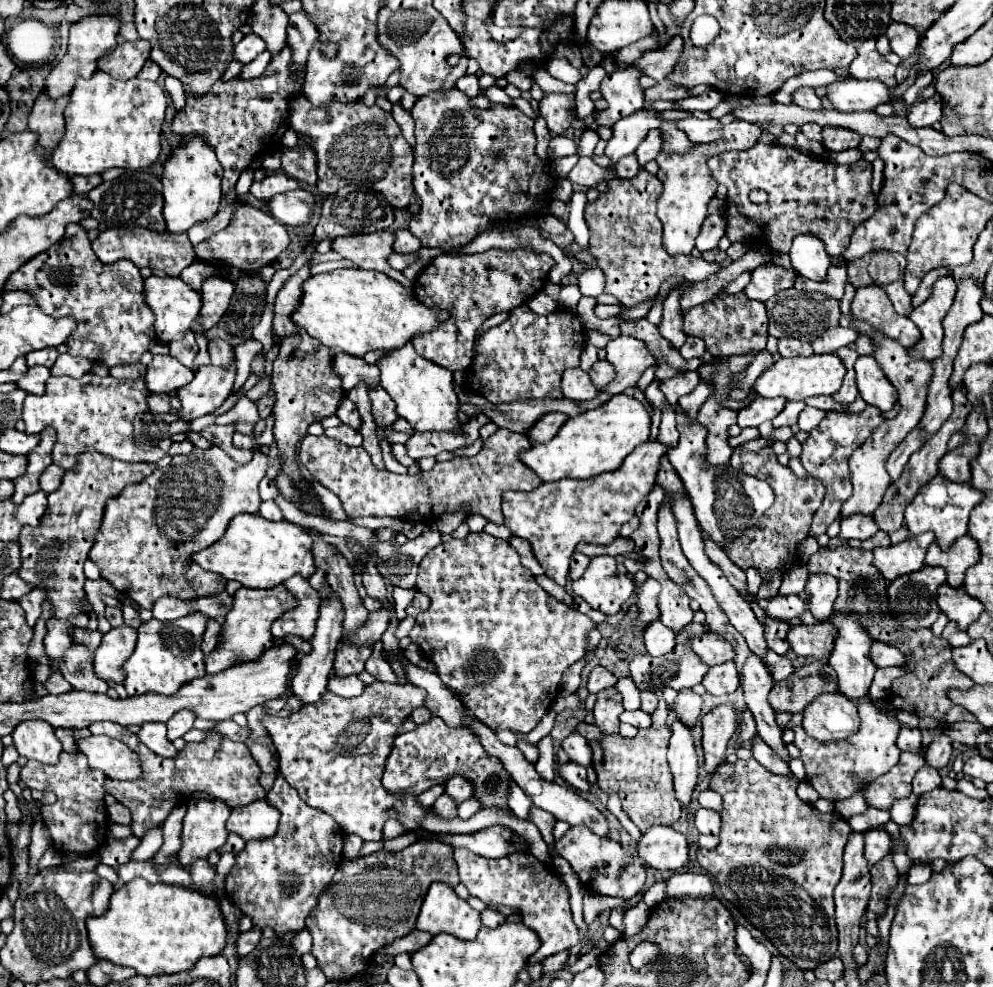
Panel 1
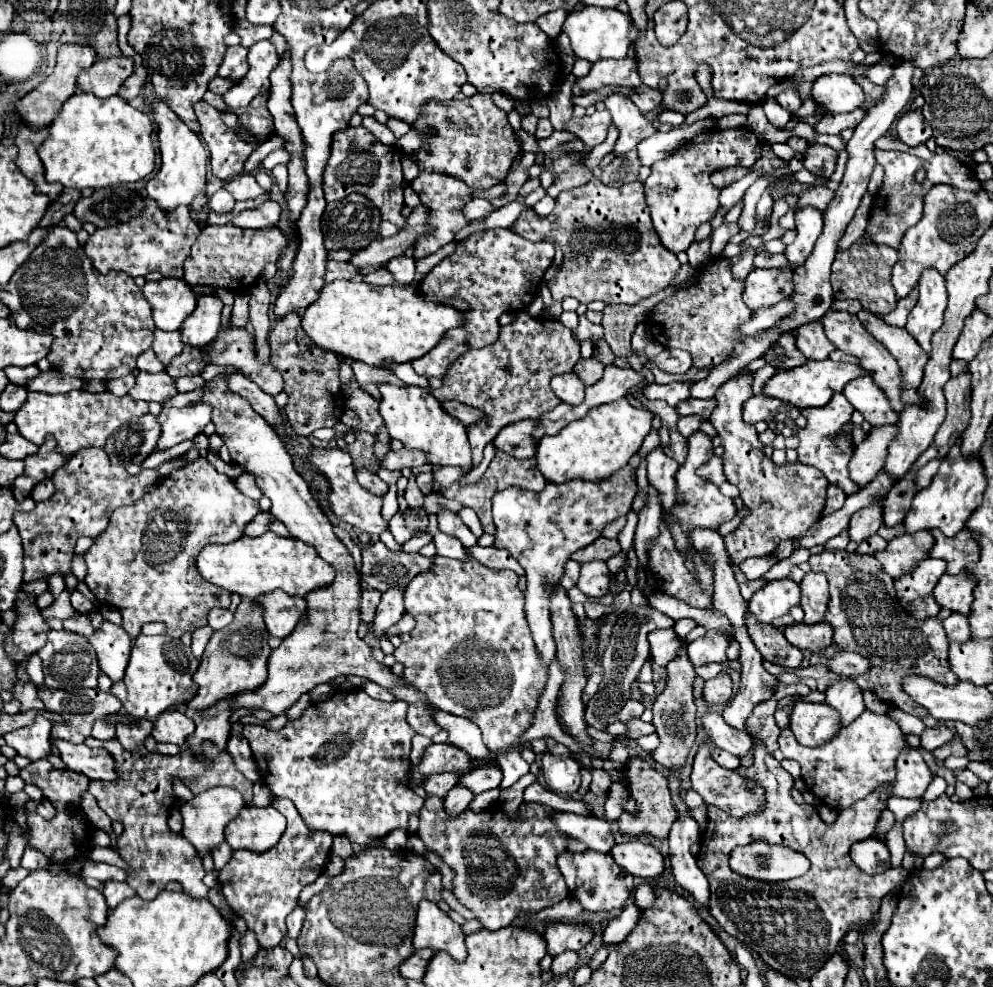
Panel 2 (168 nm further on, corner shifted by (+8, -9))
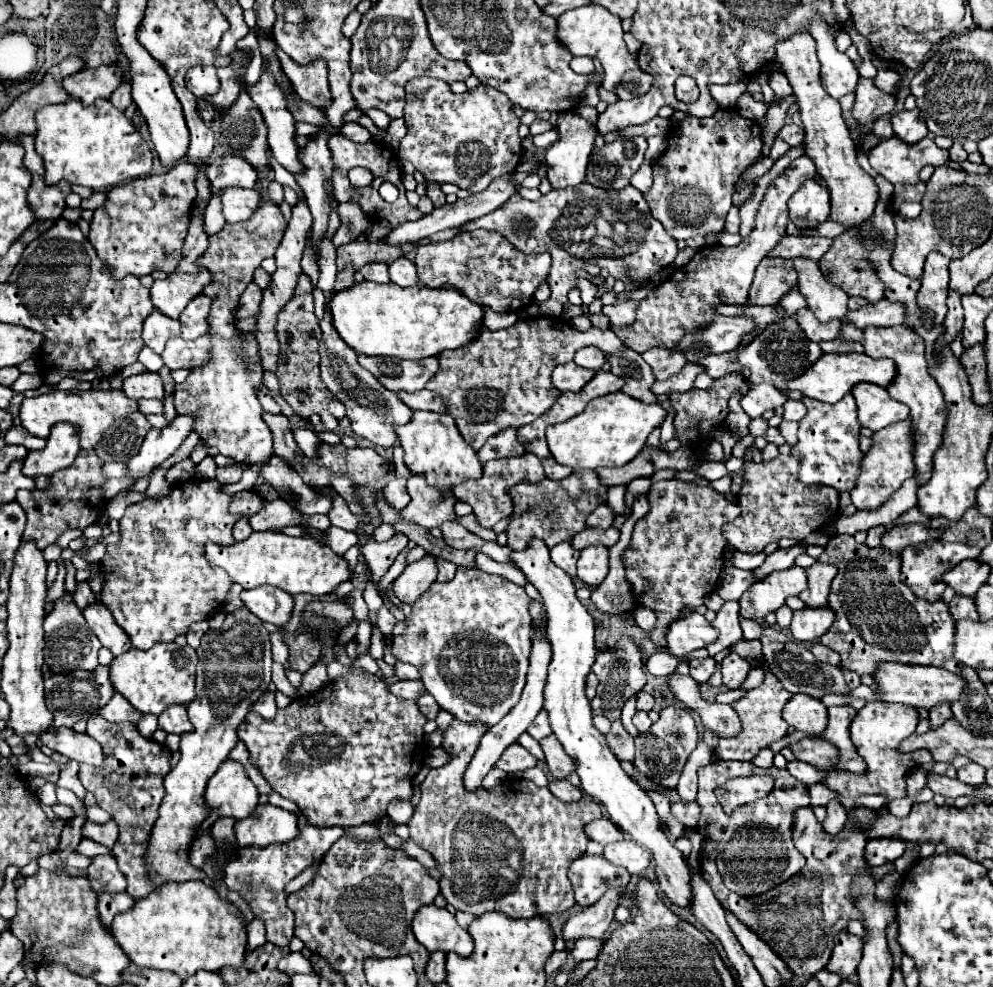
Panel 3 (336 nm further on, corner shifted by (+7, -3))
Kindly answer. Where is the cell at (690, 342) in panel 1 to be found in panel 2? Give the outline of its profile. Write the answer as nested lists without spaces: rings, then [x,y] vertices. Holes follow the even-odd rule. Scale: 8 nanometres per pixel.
[[[664,349],[660,355],[656,355],[652,359],[652,363],[656,363],[656,367],[664,373],[686,373],[692,367],[692,359],[688,351],[682,349]]]

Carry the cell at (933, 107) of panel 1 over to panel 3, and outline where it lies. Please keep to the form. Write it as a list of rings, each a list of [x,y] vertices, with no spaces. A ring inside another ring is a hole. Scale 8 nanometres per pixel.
[[[919,109],[899,111],[891,117],[891,123],[893,123],[895,135],[901,137],[901,141],[905,141],[905,143],[917,143],[929,133],[925,121],[919,115]]]

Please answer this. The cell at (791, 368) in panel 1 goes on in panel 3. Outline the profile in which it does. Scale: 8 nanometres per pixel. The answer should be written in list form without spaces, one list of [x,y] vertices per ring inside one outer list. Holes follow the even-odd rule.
[[[823,353],[815,361],[815,365],[811,365],[803,375],[791,379],[787,383],[787,389],[801,391],[805,397],[811,397],[817,401],[837,403],[859,381],[869,381],[869,383],[877,383],[877,385],[885,387],[885,385],[889,385],[889,381],[893,381],[893,377],[895,377],[895,365],[891,359],[873,359],[865,353],[845,353],[845,355]]]

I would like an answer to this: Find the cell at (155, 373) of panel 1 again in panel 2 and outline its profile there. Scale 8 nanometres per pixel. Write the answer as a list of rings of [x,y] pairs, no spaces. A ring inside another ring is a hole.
[[[140,371],[136,375],[136,385],[128,391],[128,395],[136,401],[140,399],[140,401],[156,401],[156,403],[164,403],[172,399],[176,393],[178,393],[176,385],[166,371],[160,373]]]

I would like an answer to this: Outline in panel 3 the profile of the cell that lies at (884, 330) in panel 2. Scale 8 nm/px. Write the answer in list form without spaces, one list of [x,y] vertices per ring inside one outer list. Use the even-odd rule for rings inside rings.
[[[895,325],[895,327],[867,327],[863,347],[869,357],[887,357],[895,361],[897,371],[895,371],[893,381],[887,385],[887,391],[893,399],[905,403],[911,409],[911,421],[915,427],[915,453],[913,455],[915,455],[919,485],[923,485],[923,481],[931,477],[933,455],[941,447],[943,427],[947,419],[947,405],[943,401],[943,393],[927,369],[925,343],[911,327]]]

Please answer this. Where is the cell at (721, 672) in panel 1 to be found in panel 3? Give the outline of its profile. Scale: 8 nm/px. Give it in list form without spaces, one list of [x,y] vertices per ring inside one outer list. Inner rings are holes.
[[[729,653],[723,661],[721,661],[721,675],[723,675],[723,685],[727,689],[739,689],[747,677],[751,663],[745,661],[743,657]]]

